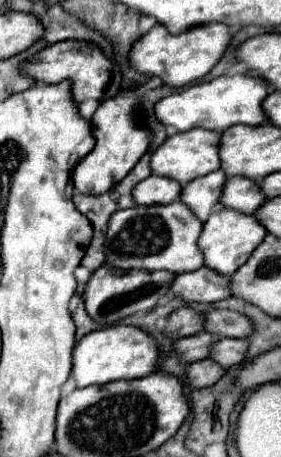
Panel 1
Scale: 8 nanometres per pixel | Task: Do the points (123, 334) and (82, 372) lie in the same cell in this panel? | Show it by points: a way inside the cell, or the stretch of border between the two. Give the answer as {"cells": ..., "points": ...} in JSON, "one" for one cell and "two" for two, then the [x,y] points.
{"cells":"one","points":[[114,344]]}

